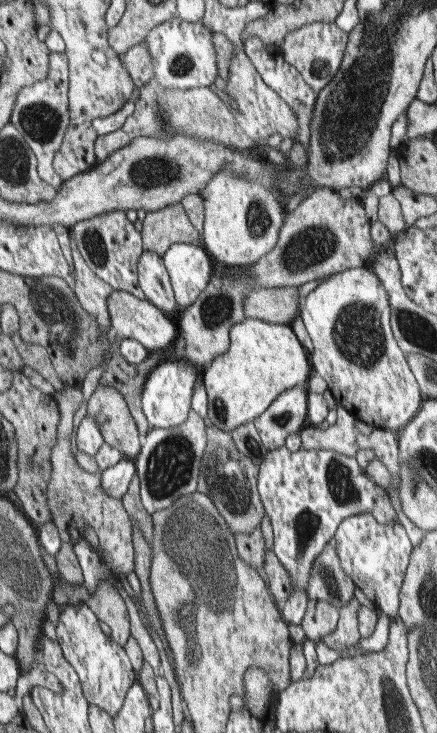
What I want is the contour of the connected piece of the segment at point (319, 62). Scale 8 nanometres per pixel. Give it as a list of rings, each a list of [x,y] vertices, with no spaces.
[[[312,23],[286,33],[278,48],[285,61],[302,75],[312,90],[319,93],[339,71],[348,39],[349,34],[335,23]]]

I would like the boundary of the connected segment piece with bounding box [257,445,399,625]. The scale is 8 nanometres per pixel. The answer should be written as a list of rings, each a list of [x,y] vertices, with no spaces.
[[[281,448],[268,451],[259,464],[257,490],[265,514],[273,528],[273,548],[278,560],[290,577],[291,595],[282,604],[282,614],[291,625],[300,625],[304,618],[309,598],[310,572],[315,558],[324,550],[326,544],[334,540],[340,523],[355,514],[372,513],[385,525],[397,520],[389,493],[378,486],[364,472],[360,471],[354,456],[346,456],[330,449],[300,449],[296,452]]]

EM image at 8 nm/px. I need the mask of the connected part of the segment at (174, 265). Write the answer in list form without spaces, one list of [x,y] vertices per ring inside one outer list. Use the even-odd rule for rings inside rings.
[[[176,243],[162,256],[174,299],[181,310],[199,299],[214,273],[215,260],[198,244]]]

